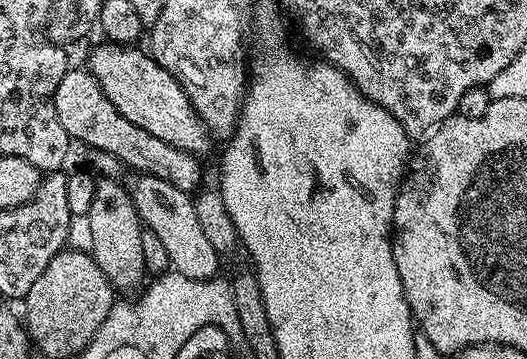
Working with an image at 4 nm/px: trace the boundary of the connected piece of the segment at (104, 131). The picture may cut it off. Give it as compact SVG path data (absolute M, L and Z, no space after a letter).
M89 69L67 70L64 80L60 80L56 88L53 102L56 104L56 116L60 124L64 124L64 132L68 132L68 136L75 143L84 142L102 154L111 154L124 165L131 166L139 175L159 177L189 194L195 193L201 187L202 166L199 157L184 152L183 149L160 140L160 136L152 136L152 132L144 132L144 128L136 128L136 124L124 120L124 116L116 112L112 100L104 96L104 88L100 88L96 76Z

